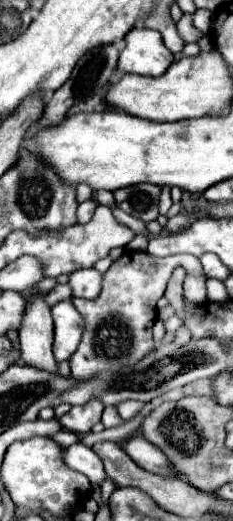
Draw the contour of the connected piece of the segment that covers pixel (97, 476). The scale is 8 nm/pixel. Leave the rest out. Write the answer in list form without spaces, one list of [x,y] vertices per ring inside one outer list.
[[[82,441],[64,449],[62,457],[64,457],[64,461],[70,469],[74,469],[78,473],[84,473],[90,479],[90,483],[102,483],[106,479],[100,457],[90,447],[86,447]]]

